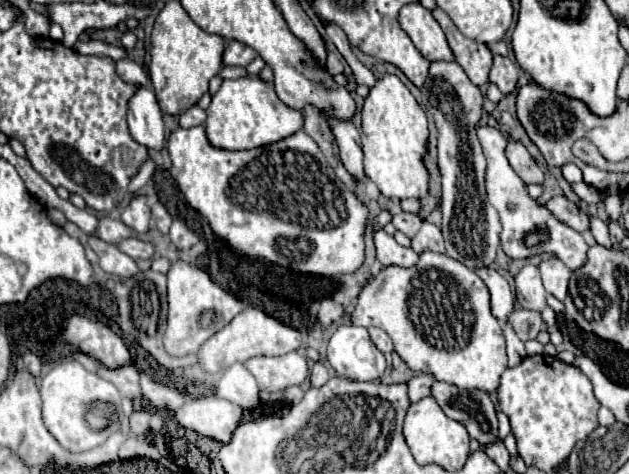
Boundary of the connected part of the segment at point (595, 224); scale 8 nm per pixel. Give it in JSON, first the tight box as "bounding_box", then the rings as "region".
{"bounding_box":[590,216,612,248],"region":[[[590,216],[590,230],[592,230],[592,234],[594,234],[598,244],[602,244],[606,248],[612,244],[610,236],[608,236],[608,226],[598,216]]]}

